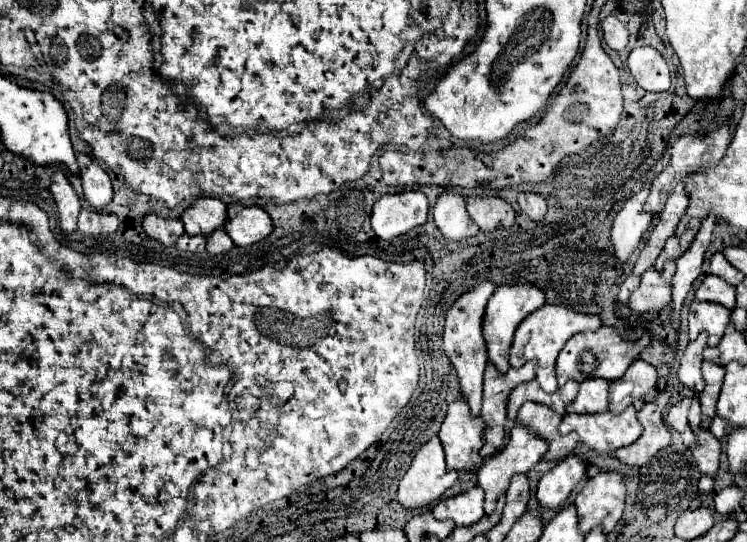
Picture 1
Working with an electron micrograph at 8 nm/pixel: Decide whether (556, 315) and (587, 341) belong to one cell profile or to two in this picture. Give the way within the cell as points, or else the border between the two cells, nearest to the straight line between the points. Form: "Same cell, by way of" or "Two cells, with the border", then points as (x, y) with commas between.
Two cells, with the border (559, 387), (555, 363), (566, 342), (576, 334), (583, 331), (596, 331), (602, 326)

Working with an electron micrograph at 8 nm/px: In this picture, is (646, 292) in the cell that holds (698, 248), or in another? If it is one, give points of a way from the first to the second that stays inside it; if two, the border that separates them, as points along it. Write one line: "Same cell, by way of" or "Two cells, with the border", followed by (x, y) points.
Two cells, with the border (671, 306), (673, 303), (673, 279), (674, 274), (676, 274), (677, 270), (675, 261)

